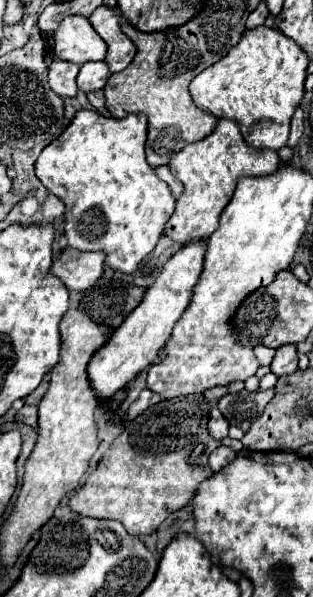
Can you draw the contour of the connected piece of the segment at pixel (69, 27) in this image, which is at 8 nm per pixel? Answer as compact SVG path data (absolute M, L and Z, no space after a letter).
M66 16L56 30L56 56L74 64L106 58L106 42L84 16Z

